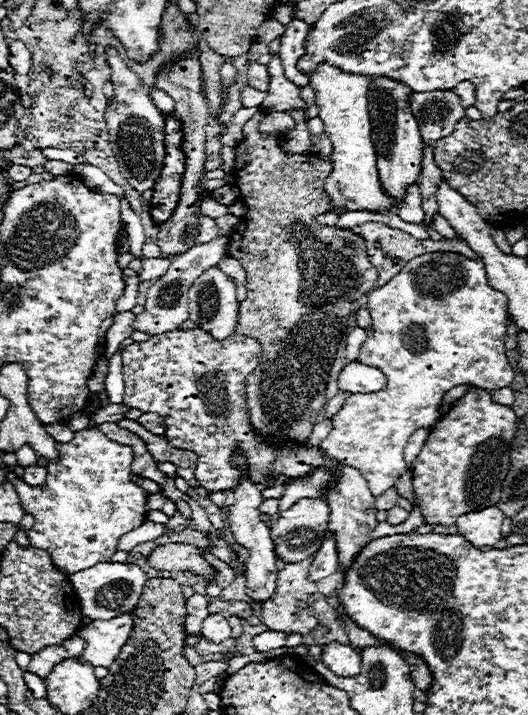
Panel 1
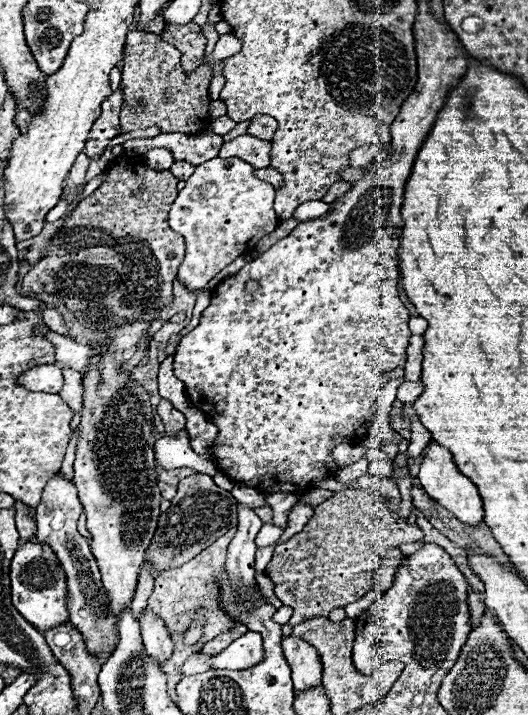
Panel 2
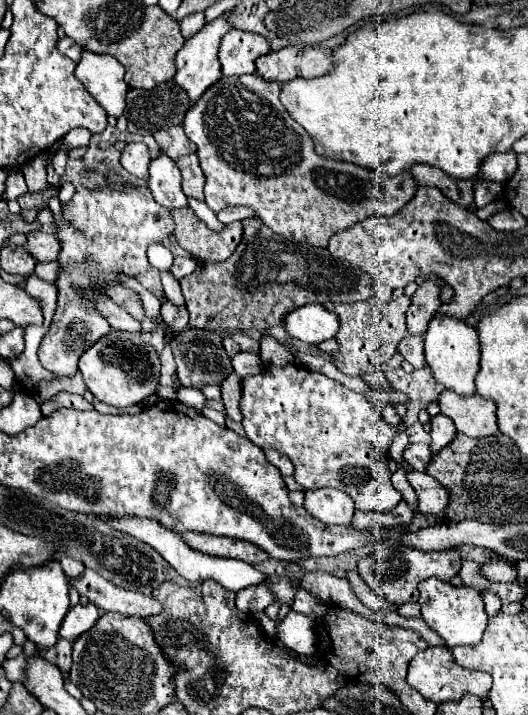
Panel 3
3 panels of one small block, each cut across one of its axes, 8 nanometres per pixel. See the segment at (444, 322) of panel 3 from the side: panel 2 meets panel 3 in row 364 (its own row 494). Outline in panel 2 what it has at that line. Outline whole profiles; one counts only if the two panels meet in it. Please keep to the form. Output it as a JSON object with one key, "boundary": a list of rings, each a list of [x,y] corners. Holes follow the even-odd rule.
{"boundary":[[[434,440],[428,442],[428,450],[424,454],[424,460],[422,460],[422,466],[420,466],[420,472],[418,472],[418,480],[422,484],[422,488],[426,490],[428,496],[432,496],[438,504],[442,504],[446,510],[454,512],[456,518],[464,524],[470,524],[470,526],[476,526],[482,522],[484,518],[484,512],[482,512],[482,500],[480,500],[480,494],[478,494],[478,488],[470,482],[470,478],[466,478],[454,464],[452,460],[452,452],[442,448],[440,444],[436,444]]]}

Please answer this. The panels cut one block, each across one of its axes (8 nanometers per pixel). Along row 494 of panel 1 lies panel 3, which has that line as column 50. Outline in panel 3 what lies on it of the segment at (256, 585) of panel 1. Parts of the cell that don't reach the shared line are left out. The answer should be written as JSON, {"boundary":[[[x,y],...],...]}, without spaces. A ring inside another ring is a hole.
{"boundary":[[[34,230],[28,232],[28,242],[26,242],[26,250],[38,260],[38,262],[52,262],[58,258],[60,254],[60,242],[54,234],[50,232],[42,232],[42,230]]]}

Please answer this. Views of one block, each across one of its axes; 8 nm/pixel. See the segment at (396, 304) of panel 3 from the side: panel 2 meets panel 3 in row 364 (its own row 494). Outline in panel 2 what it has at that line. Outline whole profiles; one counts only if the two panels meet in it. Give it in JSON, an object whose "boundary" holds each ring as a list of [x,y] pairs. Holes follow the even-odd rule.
{"boundary":[[[374,490],[336,492],[332,498],[316,506],[314,518],[308,522],[308,528],[304,528],[304,532],[276,546],[266,574],[272,578],[276,586],[276,596],[294,610],[292,618],[288,620],[290,626],[300,624],[300,620],[306,620],[308,616],[328,616],[334,608],[346,606],[362,598],[376,586],[376,570],[380,566],[382,556],[386,556],[390,548],[400,548],[402,544],[422,540],[422,530],[416,524],[408,524],[408,518],[402,518],[400,514],[388,508],[384,518],[384,502],[386,498]]]}

